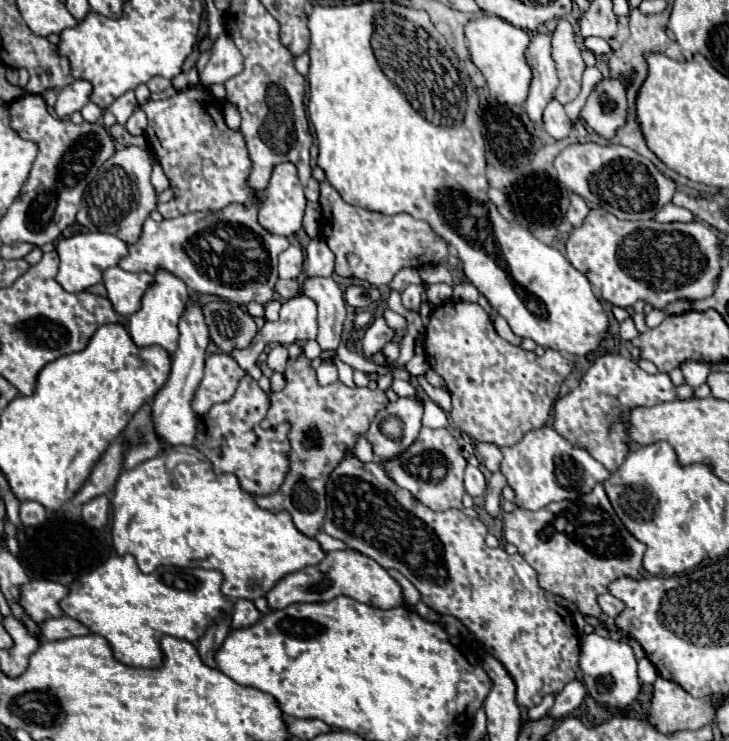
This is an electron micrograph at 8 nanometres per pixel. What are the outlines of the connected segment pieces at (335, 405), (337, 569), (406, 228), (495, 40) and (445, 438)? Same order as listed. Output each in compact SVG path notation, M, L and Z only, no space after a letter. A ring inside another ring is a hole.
M302 354L296 362L288 360L286 366L286 388L270 394L270 410L264 418L262 426L276 426L280 422L290 422L290 472L280 486L280 490L272 496L254 496L256 504L268 512L288 512L294 520L294 526L306 534L316 536L322 530L324 514L326 514L326 498L324 484L328 474L338 466L338 462L352 452L356 438L366 434L372 418L386 406L386 394L370 388L348 388L340 380L330 386L318 386L316 372L310 366L310 360Z
M350 548L326 552L324 560L318 566L304 568L300 572L284 576L284 580L280 580L276 588L272 588L272 592L266 594L266 600L270 608L276 610L276 608L286 608L288 604L296 604L296 602L330 602L342 594L376 608L394 608L394 606L404 604L398 582L390 578L390 574L376 560Z
M328 182L320 184L320 206L322 206L322 234L324 234L328 248L336 254L336 274L338 276L358 278L374 286L382 286L382 284L390 284L394 274L404 266L422 268L426 264L438 264L448 256L448 244L444 244L444 240L440 240L440 236L432 232L432 226L428 222L416 220L404 212L396 216L384 216L382 212L372 212L366 208L346 204L342 196L336 192L336 188L332 188ZM352 254L356 256L356 260L348 260L348 256Z
M498 16L472 18L464 26L464 34L468 40L470 60L484 74L486 84L490 88L490 96L496 98L500 104L524 104L532 78L530 68L524 60L524 50L530 42L530 36L522 28L516 28Z
M422 428L416 442L404 450L400 456L386 460L380 464L388 478L408 490L416 500L420 500L424 506L428 506L434 512L444 512L450 508L462 508L462 496L464 496L464 468L466 460L460 454L460 446L456 438L446 428Z

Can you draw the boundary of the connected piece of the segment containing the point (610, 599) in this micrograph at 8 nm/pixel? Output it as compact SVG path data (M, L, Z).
M608 592L598 596L598 604L600 604L602 612L604 612L604 614L608 614L610 618L616 618L616 616L624 610L624 604L622 604L618 598L614 598L612 594L608 594Z

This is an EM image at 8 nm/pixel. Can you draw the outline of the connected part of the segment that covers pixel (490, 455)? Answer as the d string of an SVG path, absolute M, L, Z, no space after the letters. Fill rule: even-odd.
M476 444L476 452L478 452L480 462L482 462L490 472L496 472L496 470L500 468L500 462L502 462L502 452L500 452L500 448L496 448L494 444Z

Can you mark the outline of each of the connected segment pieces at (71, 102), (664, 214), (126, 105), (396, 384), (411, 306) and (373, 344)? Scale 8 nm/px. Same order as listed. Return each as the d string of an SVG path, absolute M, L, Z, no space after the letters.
M76 80L76 82L64 86L62 90L58 90L58 100L56 100L56 106L54 106L56 114L60 118L66 118L72 112L82 110L82 106L88 104L90 90L92 90L92 86L86 80Z
M666 204L666 206L654 216L654 220L658 220L658 222L692 222L694 216L692 216L692 212L686 210L686 208L678 208L678 206L674 206L674 204Z
M132 90L126 92L126 94L122 94L120 98L116 98L116 100L108 106L108 110L116 116L116 120L118 120L120 124L124 124L124 122L130 118L130 114L134 112L134 108L136 108L136 96L134 96Z
M394 380L394 382L392 382L392 390L394 390L398 396L416 396L416 390L414 390L412 384L406 382L406 380Z
M410 284L404 292L402 292L402 304L406 310L414 310L418 312L420 310L420 304L422 304L422 284Z
M382 316L374 318L364 328L364 336L362 336L362 352L364 352L364 356L374 358L378 352L382 352L382 348L386 344L392 342L392 336L396 336L396 332L388 326L388 322Z

